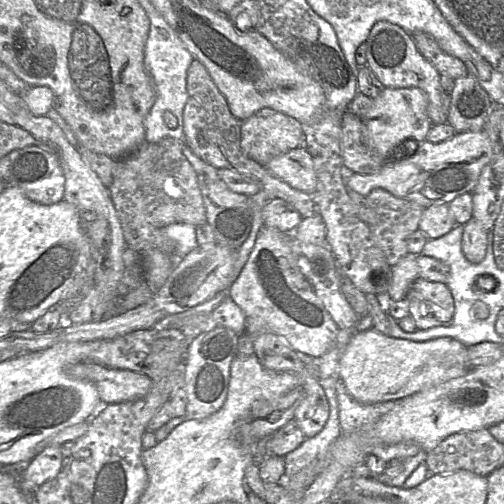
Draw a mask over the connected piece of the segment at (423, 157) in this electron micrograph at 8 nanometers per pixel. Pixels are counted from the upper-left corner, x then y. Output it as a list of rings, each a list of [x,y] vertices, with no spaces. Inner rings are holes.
[[[481,130],[478,132],[462,132],[462,133],[455,133],[455,135],[444,142],[440,143],[431,143],[429,141],[423,141],[420,144],[417,144],[417,142],[414,143],[414,146],[418,145],[418,150],[410,155],[408,158],[398,158],[397,163],[387,163],[387,176],[380,176],[380,173],[377,172],[376,174],[358,174],[358,173],[347,173],[345,170],[345,185],[348,190],[353,190],[357,192],[358,194],[367,197],[367,195],[374,189],[384,189],[391,193],[392,195],[398,197],[398,198],[405,198],[411,202],[417,203],[420,206],[424,207],[425,209],[435,206],[435,205],[441,205],[441,204],[449,204],[451,201],[453,201],[456,197],[465,194],[465,193],[471,193],[474,188],[476,187],[478,180],[480,178],[480,175],[482,173],[482,170],[484,167],[491,161],[491,159],[494,156],[494,143],[490,139],[489,135],[486,131]]]

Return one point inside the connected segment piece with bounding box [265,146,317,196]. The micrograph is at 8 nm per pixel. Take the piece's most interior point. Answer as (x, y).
(295, 167)

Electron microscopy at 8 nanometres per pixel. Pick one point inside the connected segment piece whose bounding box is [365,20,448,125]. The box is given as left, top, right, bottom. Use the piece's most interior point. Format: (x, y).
(392, 55)

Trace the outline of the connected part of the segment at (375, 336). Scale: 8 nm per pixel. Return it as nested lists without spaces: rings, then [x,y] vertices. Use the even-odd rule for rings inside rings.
[[[373,328],[356,331],[342,350],[337,376],[360,403],[400,400],[466,375],[470,371],[468,348],[451,338],[417,343],[383,335]]]

